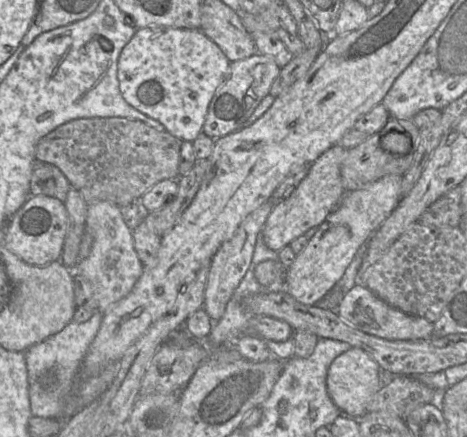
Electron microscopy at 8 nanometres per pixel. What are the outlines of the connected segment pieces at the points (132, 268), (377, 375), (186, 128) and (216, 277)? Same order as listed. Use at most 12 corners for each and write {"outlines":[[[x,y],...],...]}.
{"outlines":[[[87,206],[89,255],[74,272],[97,310],[125,297],[143,273],[121,207]],[[351,347],[327,373],[342,414],[360,419],[382,388],[382,370]],[[138,29],[127,103],[193,142],[230,63],[200,29]],[[270,200],[242,221],[213,256],[203,303],[213,322],[252,262]]]}

